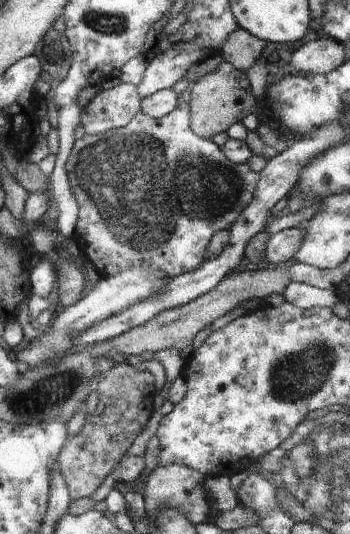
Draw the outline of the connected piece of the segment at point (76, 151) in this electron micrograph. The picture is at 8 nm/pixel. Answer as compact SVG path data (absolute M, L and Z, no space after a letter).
M182 98L179 99L178 106L170 114L158 120L150 118L150 116L140 111L126 126L108 130L104 134L84 135L84 137L76 139L66 161L65 169L70 190L74 193L78 205L78 218L72 238L76 242L81 255L91 261L101 278L120 274L122 270L128 270L128 268L140 268L140 266L146 266L150 270L159 270L168 279L184 272L196 270L209 257L207 246L214 233L228 231L240 214L244 212L246 206L250 204L259 177L258 173L250 169L248 163L234 164L224 156L221 147L212 140L202 138L192 132L190 105Z

